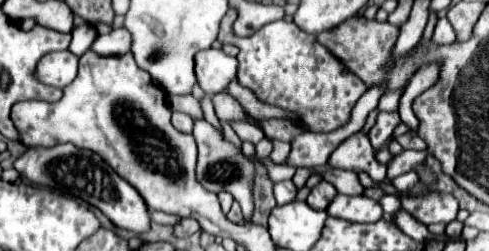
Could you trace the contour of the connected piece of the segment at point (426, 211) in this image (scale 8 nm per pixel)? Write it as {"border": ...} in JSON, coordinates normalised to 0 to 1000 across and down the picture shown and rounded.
{"border":[[[873,769],[873,777],[828,777],[820,817],[861,888],[922,888],[935,873],[939,809],[926,777],[910,769]]]}

